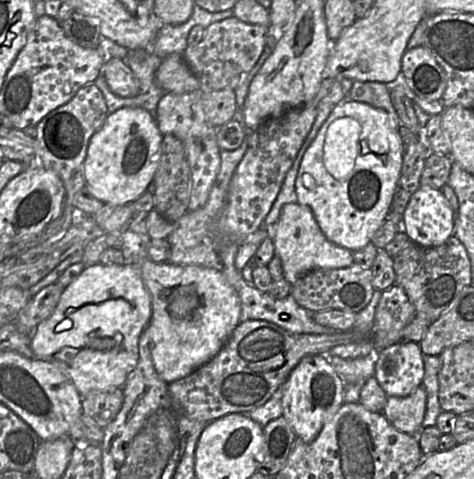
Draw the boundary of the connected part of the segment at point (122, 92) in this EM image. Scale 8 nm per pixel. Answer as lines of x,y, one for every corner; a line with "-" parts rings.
112,57
103,63
101,74
110,90
119,97
134,97
139,93
139,80
124,60

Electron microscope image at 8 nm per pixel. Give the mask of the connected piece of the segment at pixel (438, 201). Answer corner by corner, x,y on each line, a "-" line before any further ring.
420,185
406,206
401,229
417,245
437,247
453,234
454,225
455,212
442,190

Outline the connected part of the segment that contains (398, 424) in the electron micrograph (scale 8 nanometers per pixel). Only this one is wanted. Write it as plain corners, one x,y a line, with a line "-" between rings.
420,385
405,397
388,396
382,414
399,431
418,436
426,412
427,394

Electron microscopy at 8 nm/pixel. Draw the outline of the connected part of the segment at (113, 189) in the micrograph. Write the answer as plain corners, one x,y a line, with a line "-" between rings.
122,107
108,114
102,126
90,138
84,160
84,179
90,193
108,205
128,205
147,191
159,163
159,151
163,134
155,118
139,107

